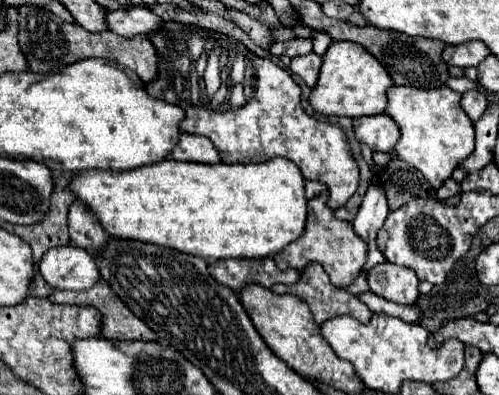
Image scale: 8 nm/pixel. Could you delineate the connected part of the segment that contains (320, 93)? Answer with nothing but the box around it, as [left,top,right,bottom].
[311,41,393,117]

